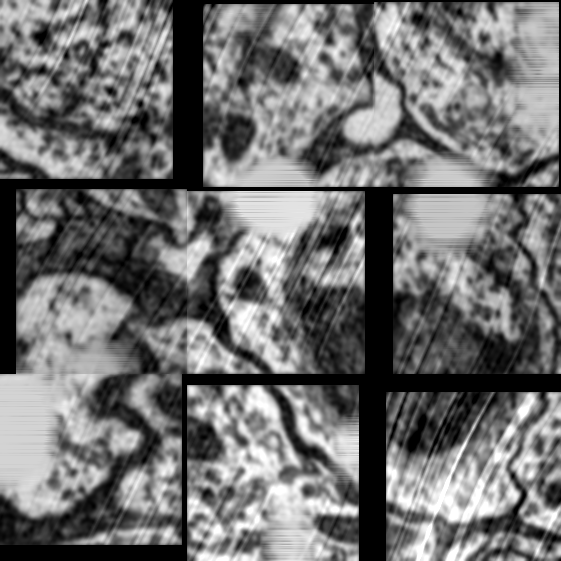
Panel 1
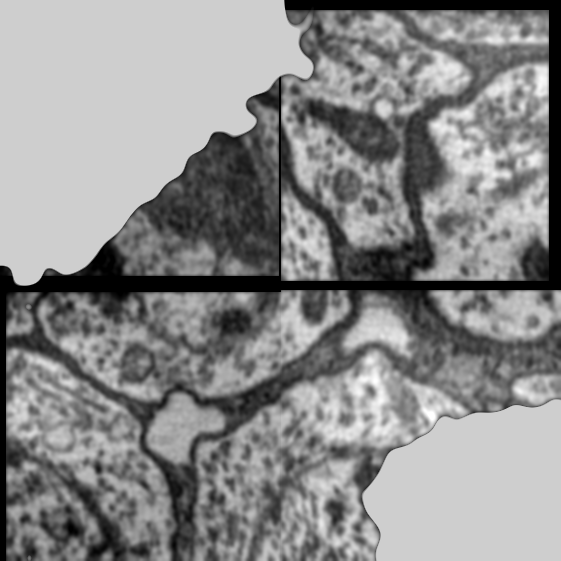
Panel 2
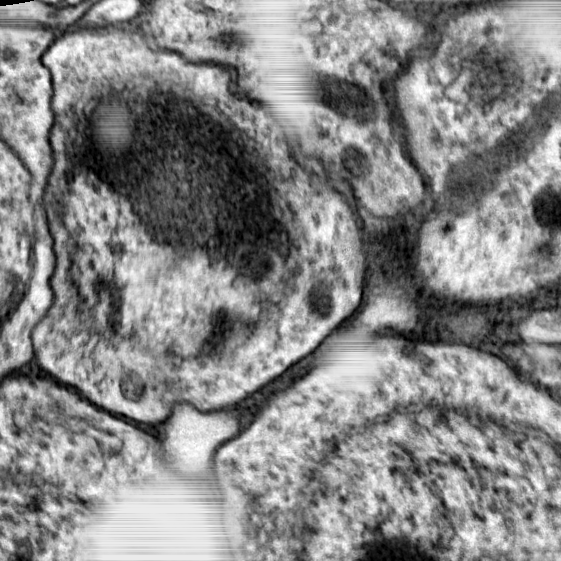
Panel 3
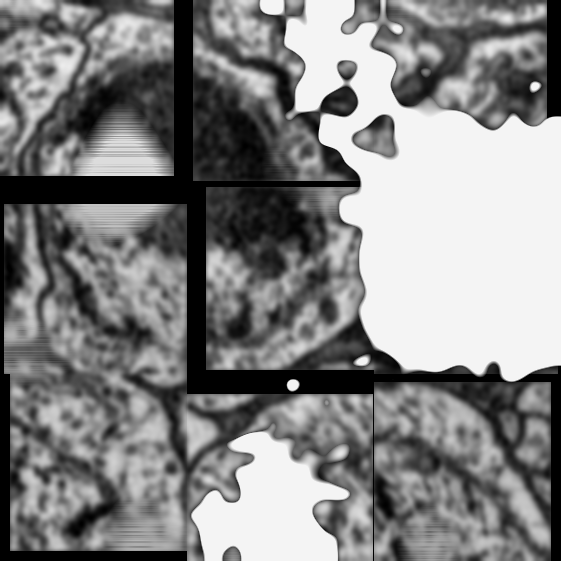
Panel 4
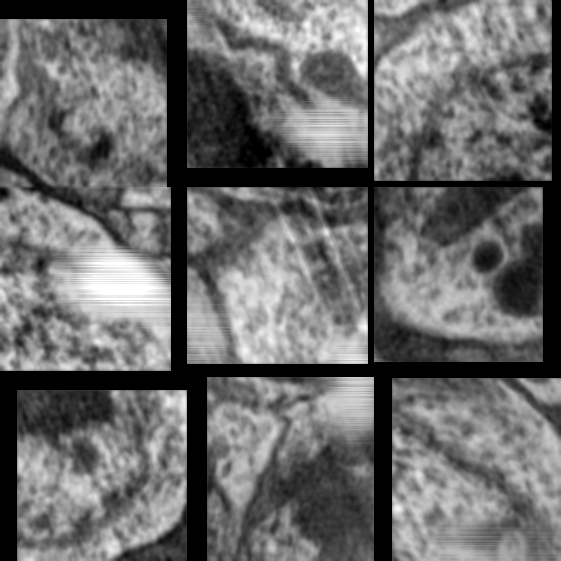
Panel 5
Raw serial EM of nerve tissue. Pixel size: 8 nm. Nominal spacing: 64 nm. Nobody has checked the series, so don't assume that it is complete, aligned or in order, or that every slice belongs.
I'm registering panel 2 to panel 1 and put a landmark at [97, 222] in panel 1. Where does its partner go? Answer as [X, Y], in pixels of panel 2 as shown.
[465, 387]

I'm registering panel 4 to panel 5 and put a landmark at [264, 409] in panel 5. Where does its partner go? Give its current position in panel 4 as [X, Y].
[62, 33]

